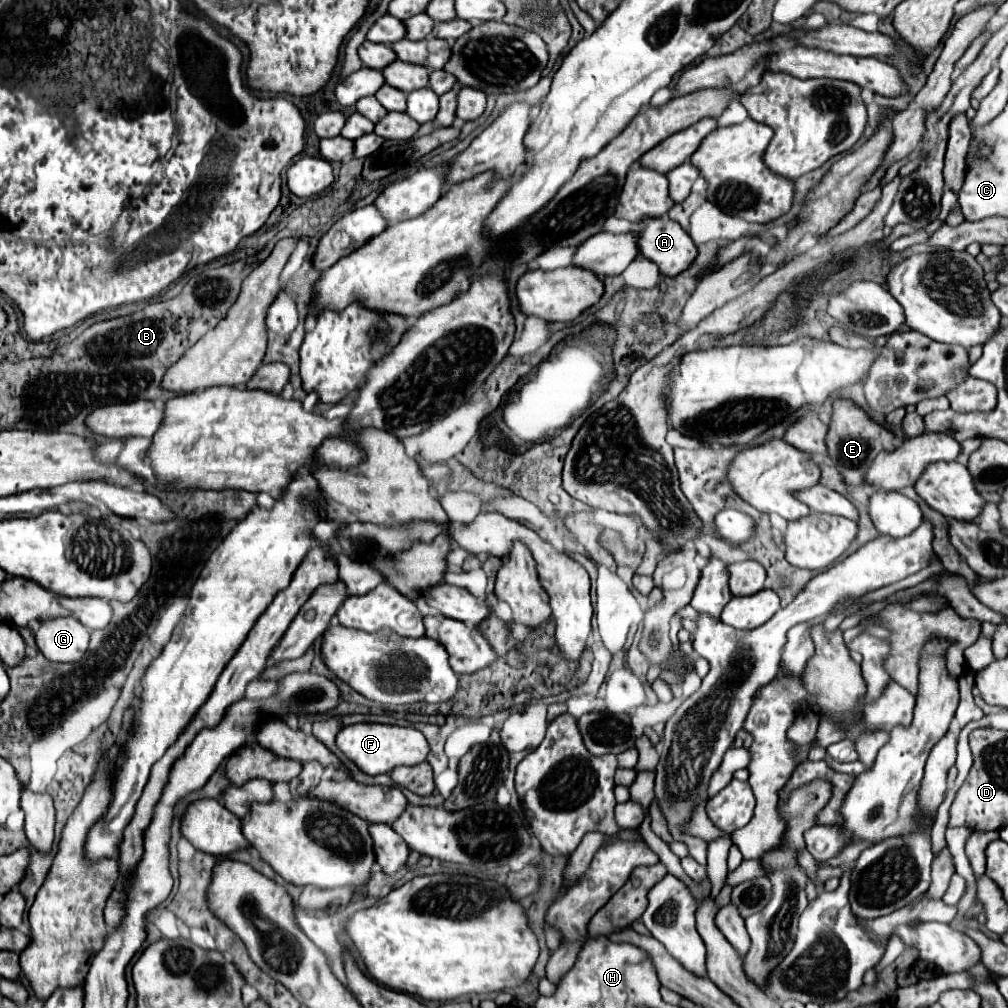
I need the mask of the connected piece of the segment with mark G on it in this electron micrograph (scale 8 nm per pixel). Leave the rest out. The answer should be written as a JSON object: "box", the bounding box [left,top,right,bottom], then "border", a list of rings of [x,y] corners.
{"box":[35,617,91,663],"border":[[[75,617],[41,621],[41,627],[35,633],[39,651],[55,663],[79,661],[85,655],[85,649],[89,649],[89,637],[91,631]]]}

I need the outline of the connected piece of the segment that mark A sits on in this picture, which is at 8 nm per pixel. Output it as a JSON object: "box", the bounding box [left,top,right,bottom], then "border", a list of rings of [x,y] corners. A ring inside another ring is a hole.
{"box":[637,217,697,277],"border":[[[643,217],[641,225],[637,247],[647,259],[657,263],[663,275],[675,277],[693,263],[697,247],[677,221],[669,217]]]}

